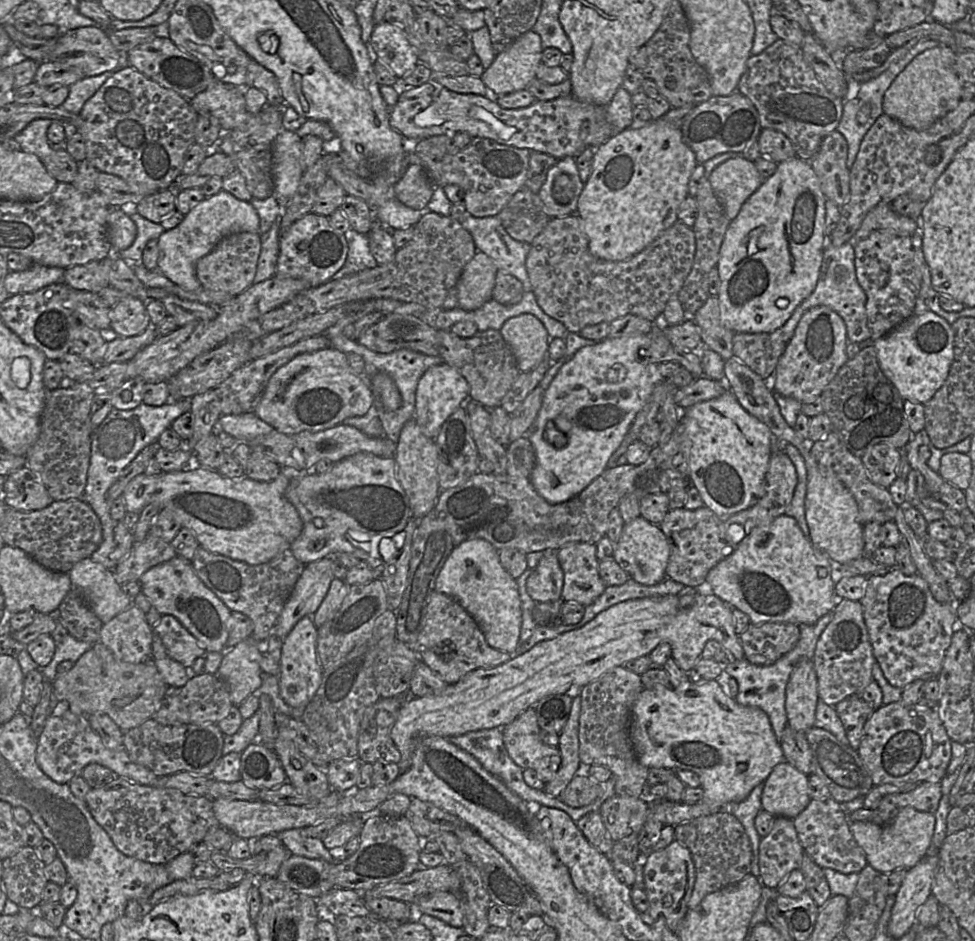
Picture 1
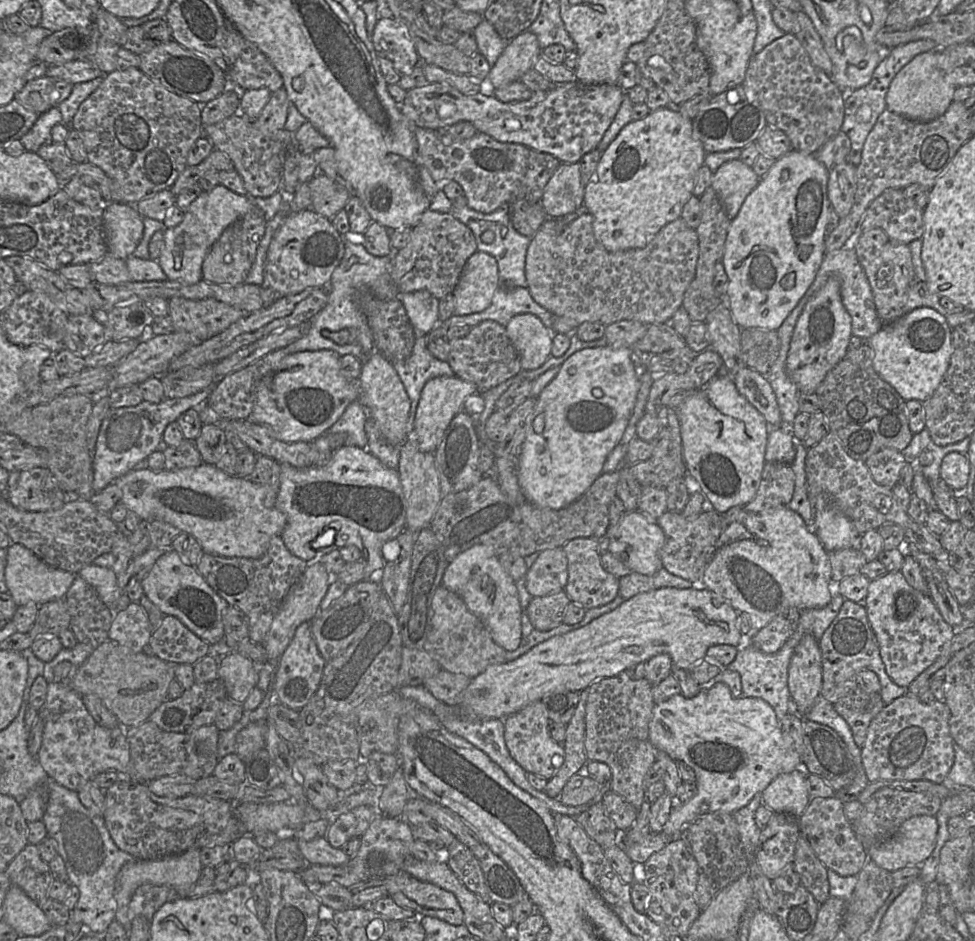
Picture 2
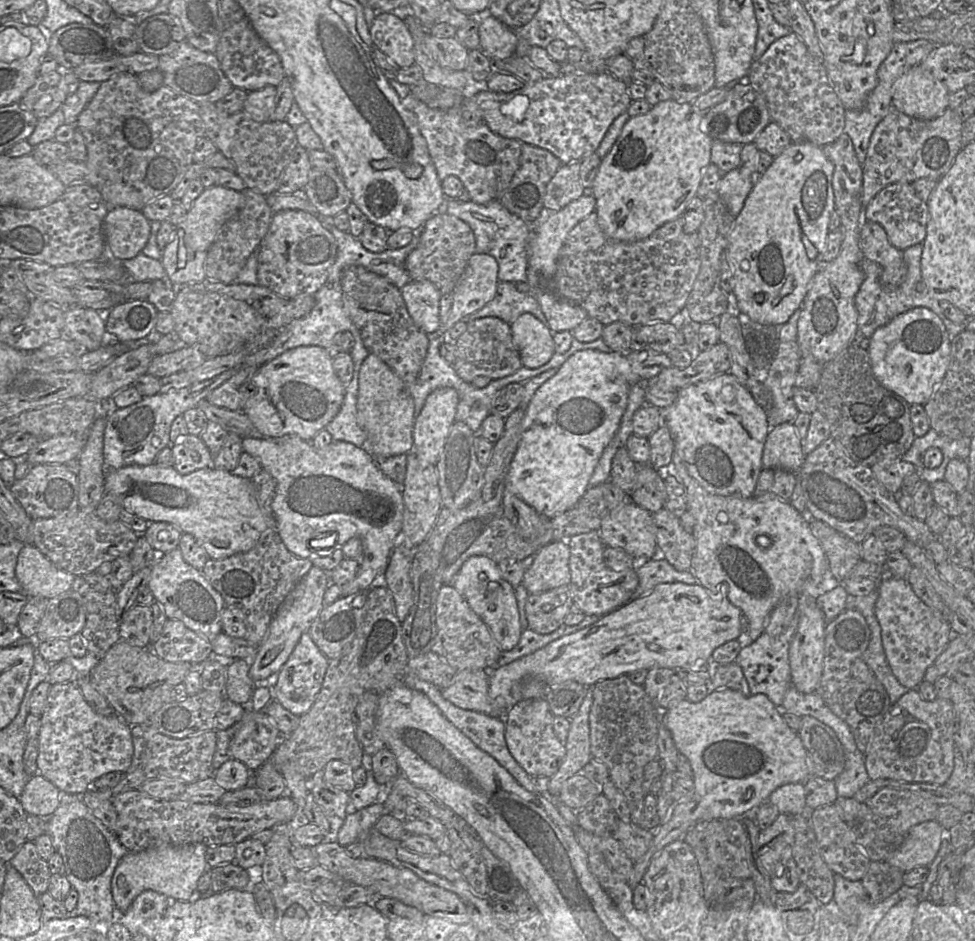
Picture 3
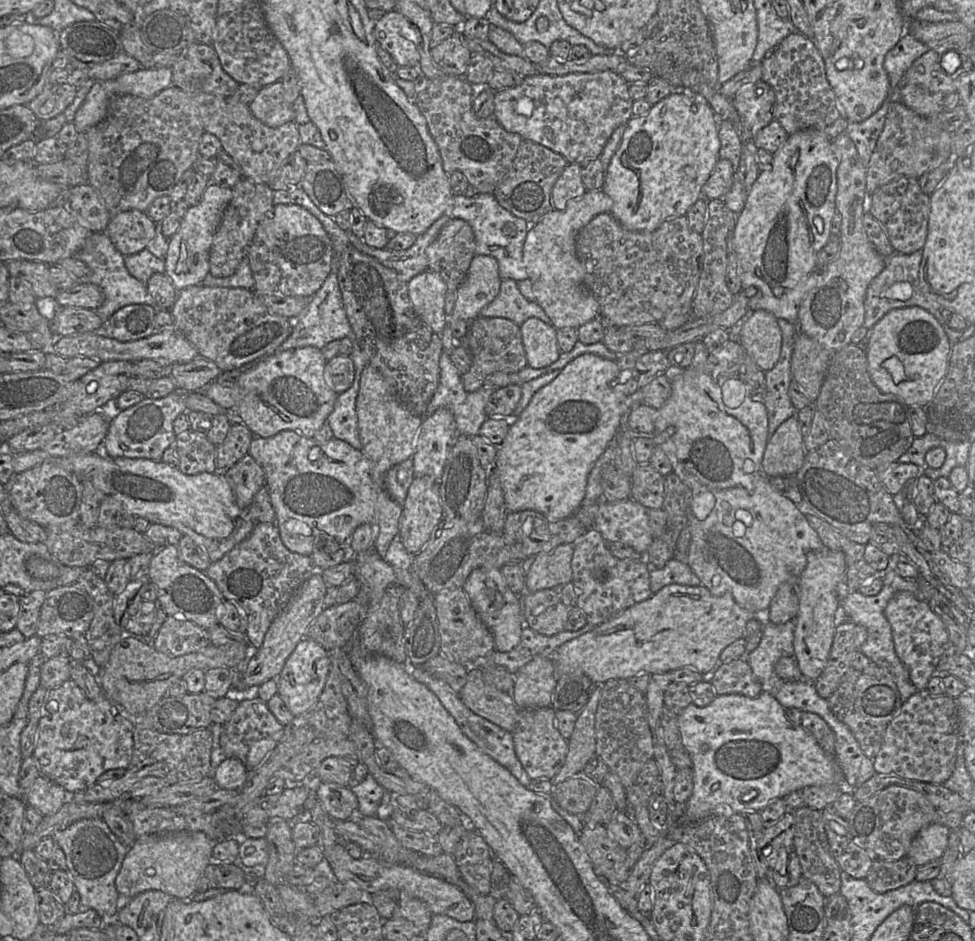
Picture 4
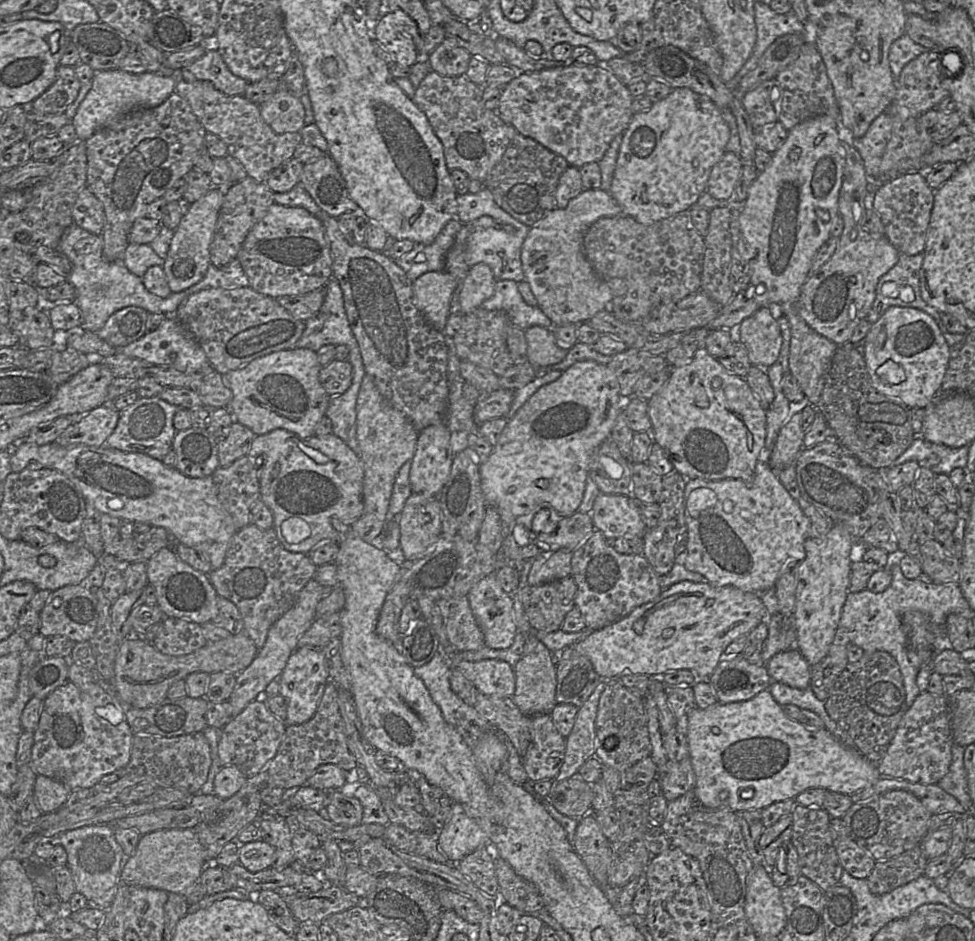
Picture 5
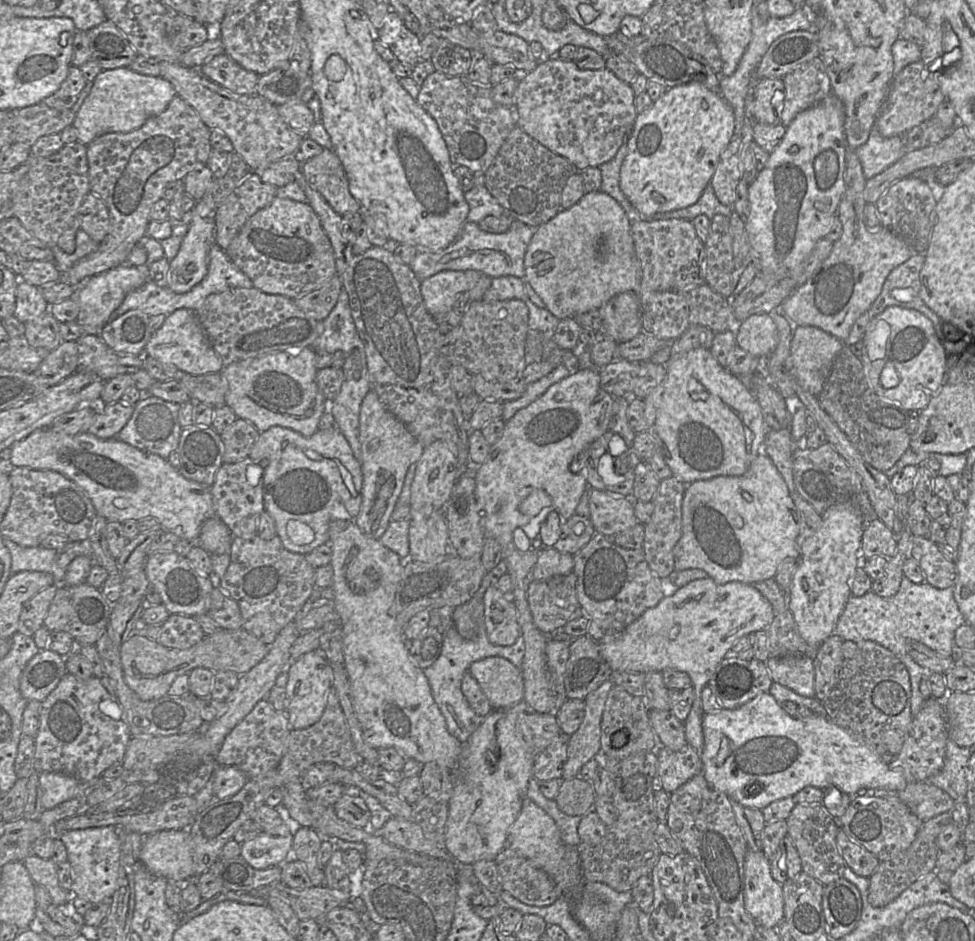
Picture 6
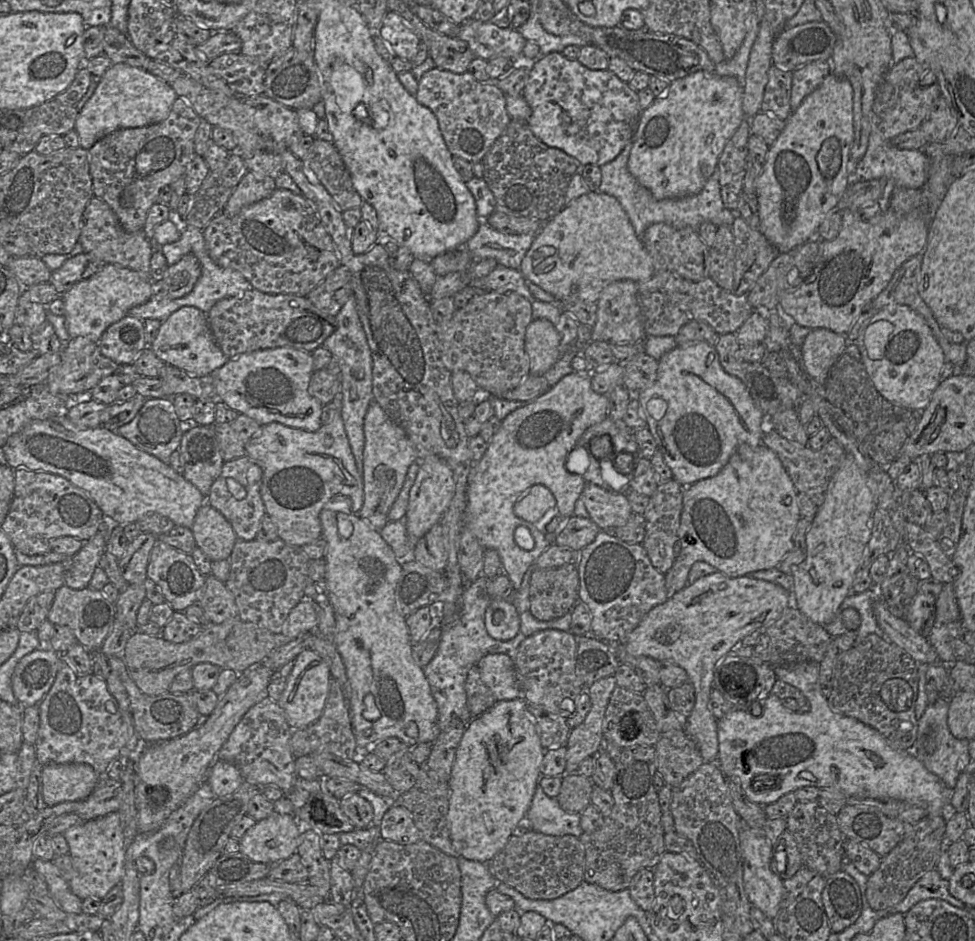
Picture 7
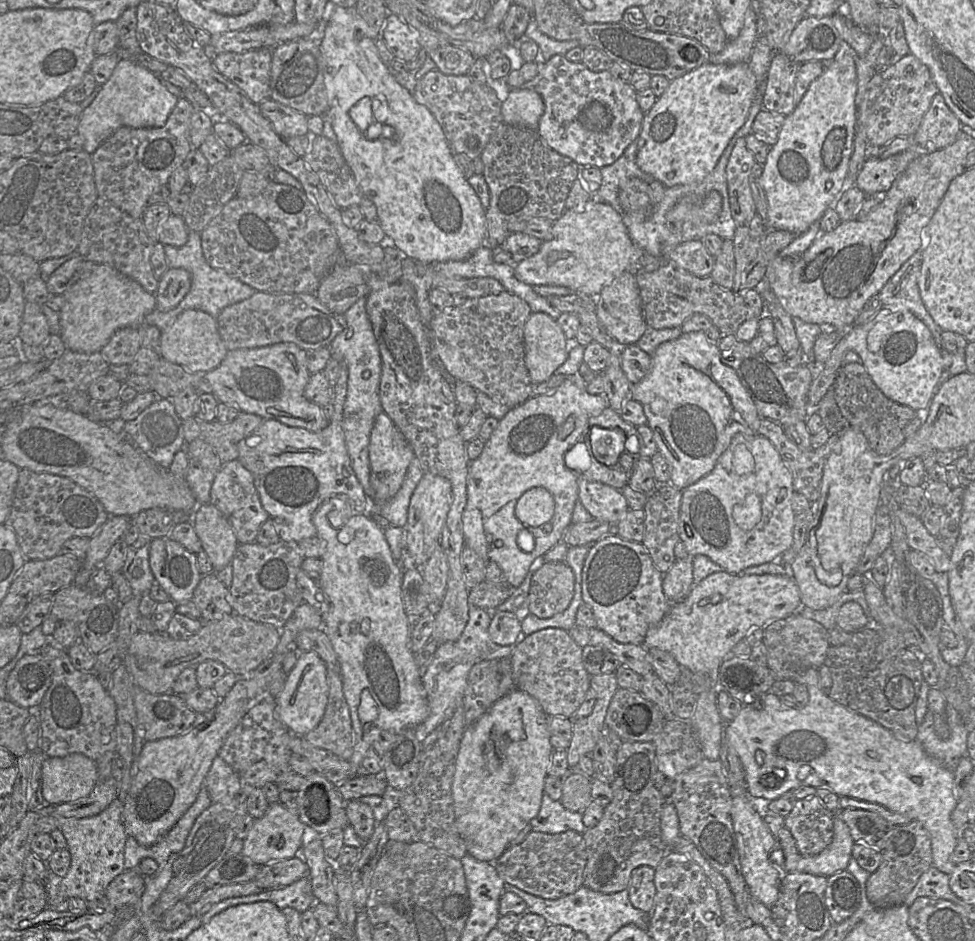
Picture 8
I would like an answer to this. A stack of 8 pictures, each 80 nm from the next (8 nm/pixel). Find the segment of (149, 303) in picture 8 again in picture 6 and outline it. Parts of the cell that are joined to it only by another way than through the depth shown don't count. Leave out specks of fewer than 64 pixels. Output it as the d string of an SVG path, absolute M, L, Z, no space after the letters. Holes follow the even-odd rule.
M121 264L82 281L75 290L75 300L79 306L76 322L83 334L99 335L110 321L111 314L121 305L125 296L145 284L148 280L148 266Z

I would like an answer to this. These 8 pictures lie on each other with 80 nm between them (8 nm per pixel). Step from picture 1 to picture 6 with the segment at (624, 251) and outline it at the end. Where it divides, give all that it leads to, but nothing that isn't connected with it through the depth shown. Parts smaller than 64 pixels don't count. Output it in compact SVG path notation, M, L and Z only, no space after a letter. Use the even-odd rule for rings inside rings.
M693 81L668 88L650 108L638 113L628 139L628 153L620 171L620 188L632 205L647 219L663 212L695 204L710 183L721 153L732 141L735 118L732 108L719 92Z

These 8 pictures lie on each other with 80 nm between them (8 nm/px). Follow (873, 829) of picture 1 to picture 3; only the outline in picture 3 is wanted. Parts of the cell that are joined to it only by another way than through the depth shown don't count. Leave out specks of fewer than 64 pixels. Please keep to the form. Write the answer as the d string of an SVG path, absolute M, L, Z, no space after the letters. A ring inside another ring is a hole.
M936 819L911 827L903 843L886 862L903 872L920 866L928 867L940 849L942 830L942 825Z

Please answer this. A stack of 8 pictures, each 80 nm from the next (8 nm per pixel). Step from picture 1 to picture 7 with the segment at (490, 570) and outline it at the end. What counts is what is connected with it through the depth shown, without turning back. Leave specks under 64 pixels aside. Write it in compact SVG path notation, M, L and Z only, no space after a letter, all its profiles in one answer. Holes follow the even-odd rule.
M491 599L485 612L488 635L499 641L509 641L520 633L520 614L508 599Z

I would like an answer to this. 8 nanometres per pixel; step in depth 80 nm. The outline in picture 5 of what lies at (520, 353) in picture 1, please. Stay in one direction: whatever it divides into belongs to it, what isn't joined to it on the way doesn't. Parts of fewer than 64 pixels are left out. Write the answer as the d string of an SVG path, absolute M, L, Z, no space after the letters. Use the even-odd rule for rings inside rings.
M531 326L525 330L528 362L536 369L544 369L560 363L566 350L556 343L554 328Z

